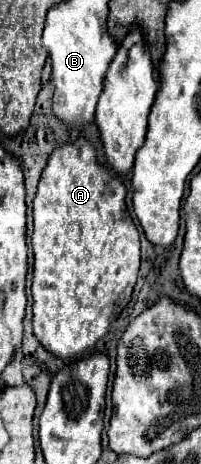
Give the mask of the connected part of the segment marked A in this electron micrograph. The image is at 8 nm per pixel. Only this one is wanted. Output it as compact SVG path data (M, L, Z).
M87 138L59 144L43 168L33 200L33 330L39 342L61 358L93 348L131 298L139 272L139 232L127 212L125 196L119 174L97 162L95 146Z

